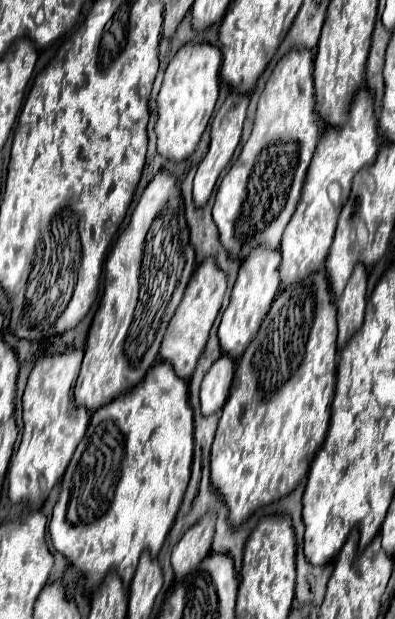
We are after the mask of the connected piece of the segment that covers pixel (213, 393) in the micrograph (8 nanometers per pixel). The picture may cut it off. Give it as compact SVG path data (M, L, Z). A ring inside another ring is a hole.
M222 354L206 372L200 386L200 410L204 416L210 416L224 406L232 376L234 376L234 360Z

